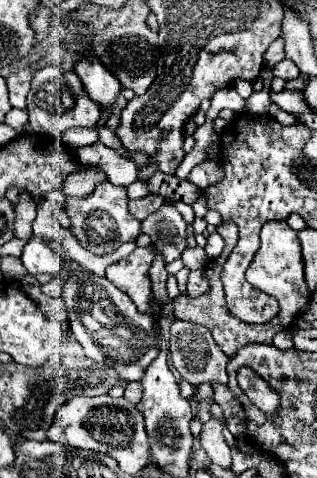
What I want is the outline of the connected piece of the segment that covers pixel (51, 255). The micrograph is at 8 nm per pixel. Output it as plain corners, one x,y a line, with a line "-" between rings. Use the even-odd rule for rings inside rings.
32,237
26,243
20,259
30,275
36,275
36,273
58,275
64,267
64,253
52,249
42,237

